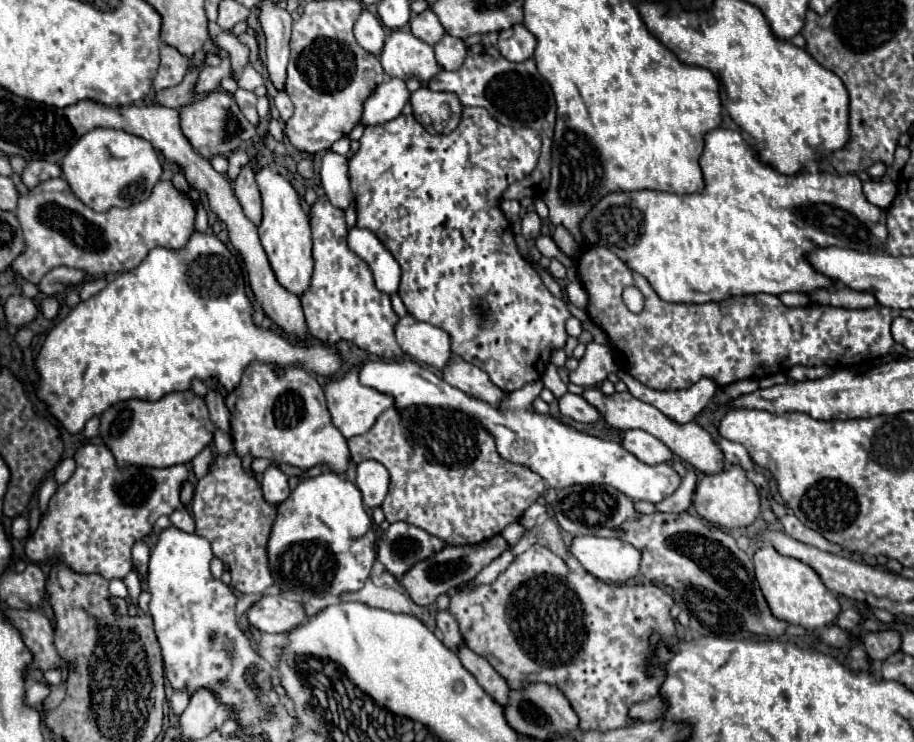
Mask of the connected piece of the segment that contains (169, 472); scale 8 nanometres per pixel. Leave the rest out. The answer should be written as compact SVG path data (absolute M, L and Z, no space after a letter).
M94 443L82 445L74 453L74 461L74 475L64 485L58 485L48 503L48 513L40 521L40 527L34 535L28 537L26 555L32 561L58 557L78 573L100 573L104 579L124 579L124 575L132 571L132 545L152 531L158 517L172 515L174 511L184 509L184 503L180 501L180 489L184 481L188 481L188 469L186 465L172 465L164 469L136 465L120 467L106 445Z

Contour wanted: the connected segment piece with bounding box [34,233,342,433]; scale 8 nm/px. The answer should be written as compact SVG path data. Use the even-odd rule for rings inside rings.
M194 233L188 241L188 245L184 245L182 249L178 251L172 251L172 249L162 249L162 247L156 247L148 253L148 257L132 271L126 271L122 275L118 275L116 279L112 279L106 289L102 289L100 293L96 293L94 297L90 297L88 301L80 301L60 323L56 323L46 339L44 339L44 345L34 361L34 369L38 371L38 399L46 403L48 411L66 427L66 431L70 433L80 433L84 429L84 423L92 417L100 417L108 407L120 403L120 401L128 401L132 397L136 399L144 399L144 401L158 401L162 399L164 395L172 393L172 391L186 391L190 389L190 383L194 377L198 379L208 379L208 377L218 377L220 383L226 387L226 391L230 393L232 387L236 387L240 383L240 377L242 377L242 371L248 363L252 363L254 359L258 361L264 361L264 363L276 363L280 367L284 365L290 365L290 363L300 363L306 371L314 371L318 375L324 375L324 377L332 377L334 373L338 373L342 361L336 353L336 347L324 347L324 345L304 345L304 343L290 343L284 335L280 333L274 333L274 331L264 331L260 329L258 325L252 323L252 305L250 305L250 299L246 297L246 291L244 291L244 273L236 261L236 257L226 249L226 245L212 233Z

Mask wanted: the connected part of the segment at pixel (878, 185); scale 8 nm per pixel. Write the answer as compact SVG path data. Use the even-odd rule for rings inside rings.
M864 181L864 195L870 203L888 209L896 195L896 185L892 181Z

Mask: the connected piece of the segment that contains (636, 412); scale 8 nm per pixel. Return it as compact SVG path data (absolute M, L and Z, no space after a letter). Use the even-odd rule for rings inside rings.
M586 387L582 391L582 397L600 411L602 421L618 431L628 431L628 429L642 429L648 431L650 435L654 435L656 439L660 439L676 457L680 457L684 463L692 465L696 471L704 473L704 475L718 475L722 473L728 463L724 459L724 453L718 447L718 441L704 429L700 427L696 421L690 423L676 423L670 417L666 417L662 411L658 411L654 405L648 405L636 397L632 397L632 393L624 391L624 393L612 393L612 395L604 395L598 387Z

